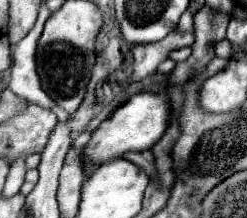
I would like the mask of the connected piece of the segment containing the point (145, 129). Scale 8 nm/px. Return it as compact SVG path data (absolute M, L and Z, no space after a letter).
M157 92L133 94L129 98L129 102L121 104L107 120L101 122L101 126L93 132L89 144L85 146L83 154L85 154L85 158L95 156L95 160L99 160L99 164L103 164L115 156L123 156L129 150L153 148L157 144L157 140L165 134L167 124L169 124L169 102L163 94L157 94Z

